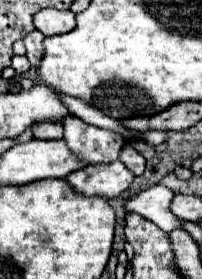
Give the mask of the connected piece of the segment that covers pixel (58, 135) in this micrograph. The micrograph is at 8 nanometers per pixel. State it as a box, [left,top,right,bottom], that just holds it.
[31,123,63,139]

